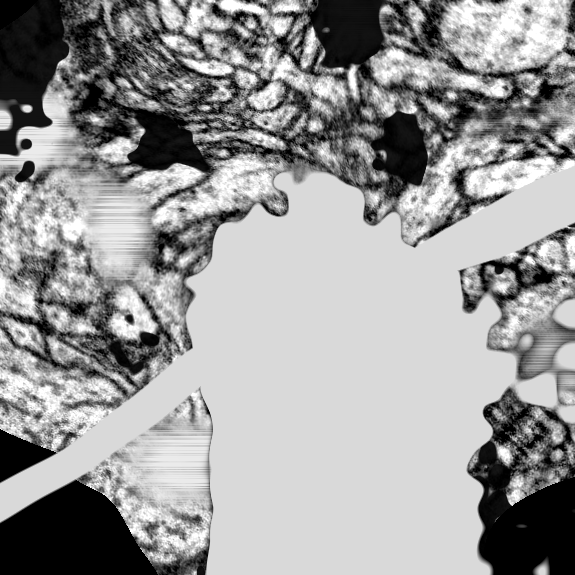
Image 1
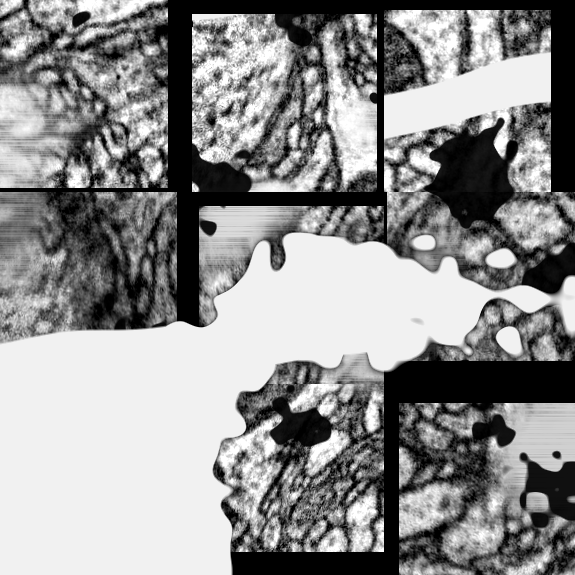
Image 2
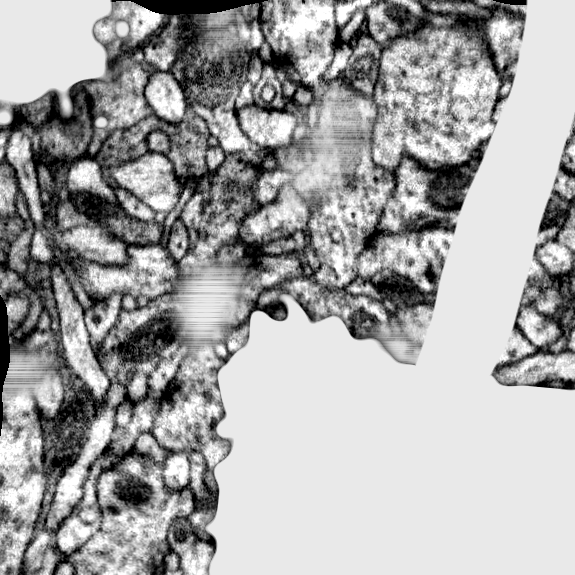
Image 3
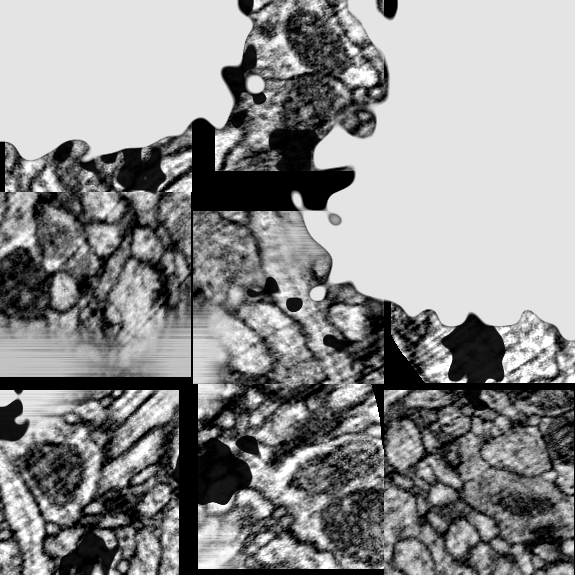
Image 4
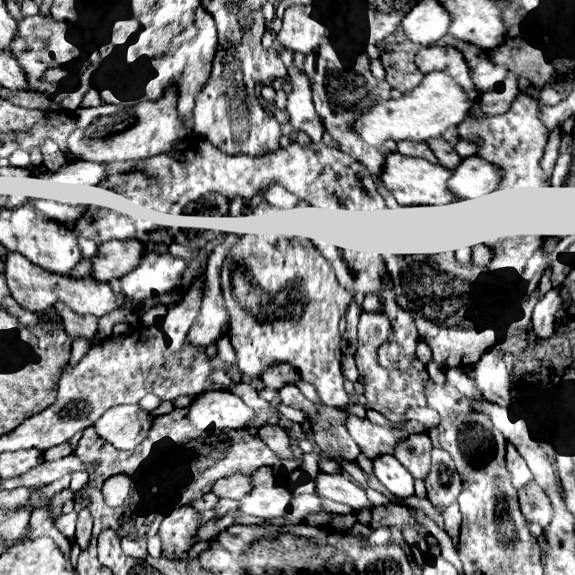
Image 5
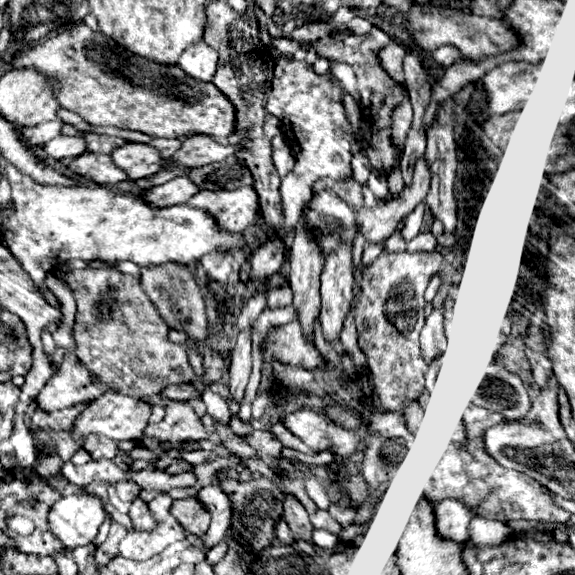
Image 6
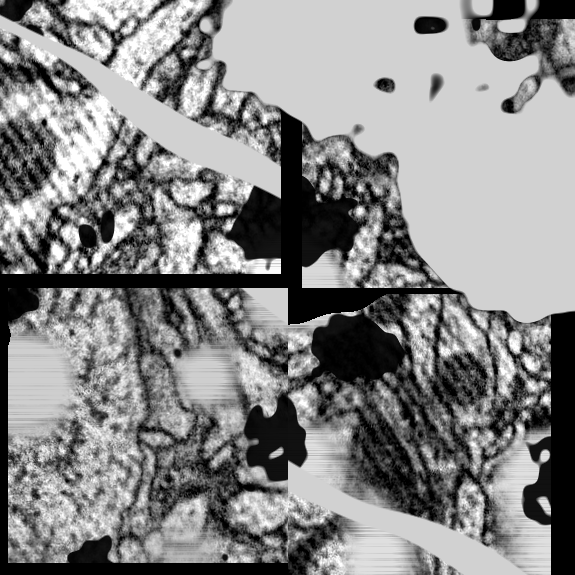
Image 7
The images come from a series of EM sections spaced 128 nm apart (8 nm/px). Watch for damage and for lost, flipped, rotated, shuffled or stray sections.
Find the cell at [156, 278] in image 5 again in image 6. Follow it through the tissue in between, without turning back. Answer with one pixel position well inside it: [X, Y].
[234, 209]

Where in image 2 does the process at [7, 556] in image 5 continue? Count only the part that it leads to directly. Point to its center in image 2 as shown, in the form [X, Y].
[13, 108]

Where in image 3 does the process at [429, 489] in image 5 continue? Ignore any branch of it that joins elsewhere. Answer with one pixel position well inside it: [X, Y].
[197, 561]

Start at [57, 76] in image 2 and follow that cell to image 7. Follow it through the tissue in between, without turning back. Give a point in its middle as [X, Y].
[225, 210]

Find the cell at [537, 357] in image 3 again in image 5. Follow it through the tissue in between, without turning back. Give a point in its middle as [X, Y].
[35, 289]

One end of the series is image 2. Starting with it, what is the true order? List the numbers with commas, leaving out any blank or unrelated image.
2, 7, 1, 6, 4, 3, 5

